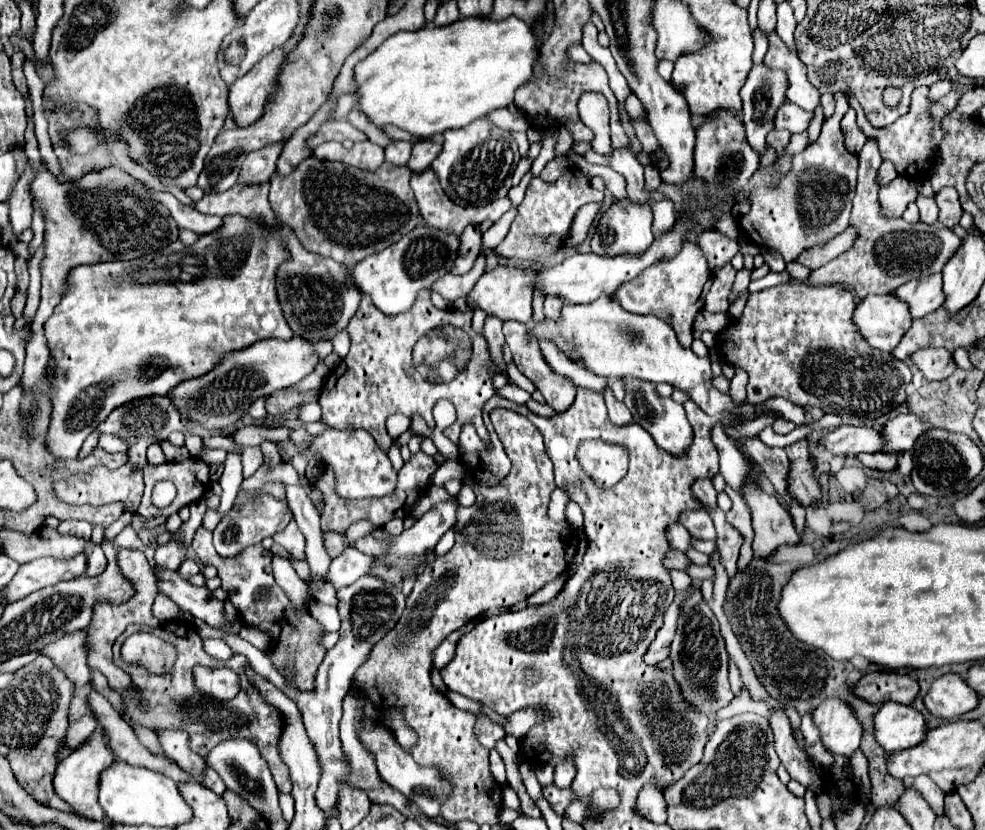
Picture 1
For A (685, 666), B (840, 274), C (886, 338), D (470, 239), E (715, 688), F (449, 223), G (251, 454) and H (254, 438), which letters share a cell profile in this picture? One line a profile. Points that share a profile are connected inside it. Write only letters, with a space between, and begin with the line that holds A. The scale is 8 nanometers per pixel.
A E
B
C
D
F
G
H

